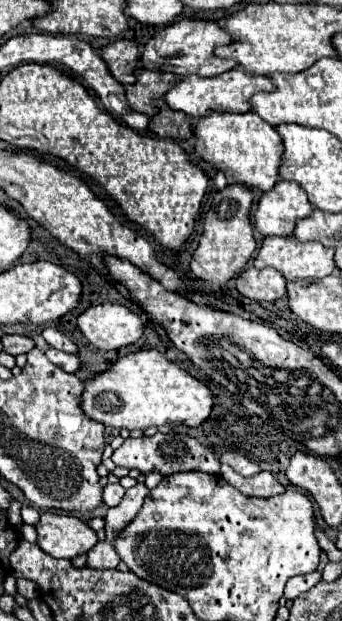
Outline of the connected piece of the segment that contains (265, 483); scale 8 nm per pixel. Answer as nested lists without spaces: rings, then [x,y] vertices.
[[[221,466],[219,476],[223,480],[227,480],[231,486],[235,486],[241,494],[245,496],[259,496],[259,498],[271,498],[277,494],[285,492],[285,486],[281,486],[271,472],[259,472],[251,478],[245,478],[241,474],[237,474],[235,470],[231,470],[229,466]]]

